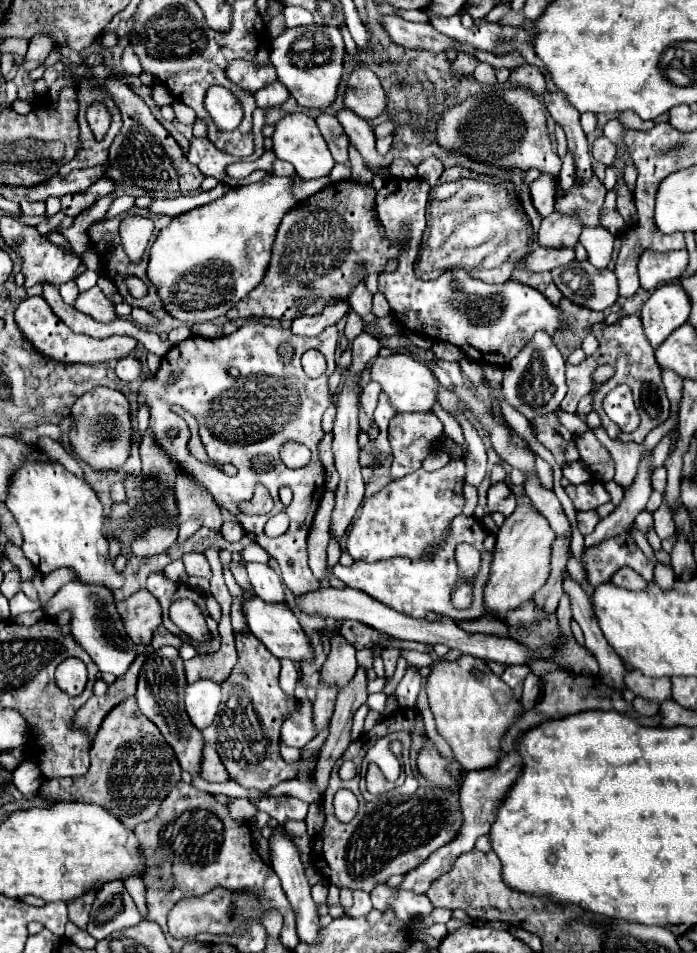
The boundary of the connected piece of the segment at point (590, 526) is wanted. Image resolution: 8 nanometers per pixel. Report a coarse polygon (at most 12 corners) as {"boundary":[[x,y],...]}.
{"boundary":[[596,510],[576,512],[576,526],[582,536],[598,524]]}

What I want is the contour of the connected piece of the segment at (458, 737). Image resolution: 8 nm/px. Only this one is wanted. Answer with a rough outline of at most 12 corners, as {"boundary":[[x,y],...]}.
{"boundary":[[438,660],[436,730],[462,768],[496,764],[522,712],[484,660]]}

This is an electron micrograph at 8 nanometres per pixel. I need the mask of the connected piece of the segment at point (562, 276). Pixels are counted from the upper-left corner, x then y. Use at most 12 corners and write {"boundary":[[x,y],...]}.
{"boundary":[[590,262],[554,268],[558,290],[590,310],[618,298],[616,276]]}

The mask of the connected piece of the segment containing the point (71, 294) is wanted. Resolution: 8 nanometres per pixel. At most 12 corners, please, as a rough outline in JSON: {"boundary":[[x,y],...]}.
{"boundary":[[74,280],[60,286],[66,304],[74,304],[80,294]]}

